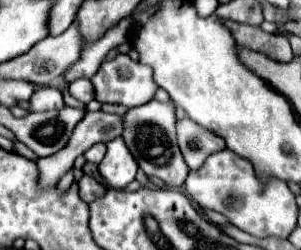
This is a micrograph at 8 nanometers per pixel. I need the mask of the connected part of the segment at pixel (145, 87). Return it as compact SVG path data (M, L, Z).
M127 54L105 60L91 82L99 102L125 104L127 108L149 102L157 90L151 68L133 62Z

